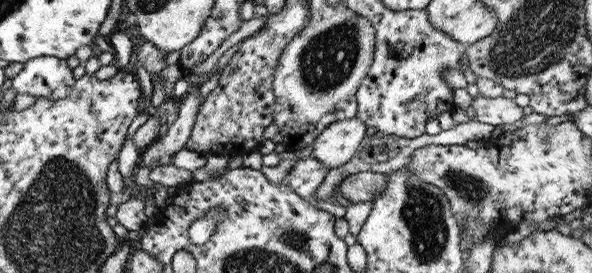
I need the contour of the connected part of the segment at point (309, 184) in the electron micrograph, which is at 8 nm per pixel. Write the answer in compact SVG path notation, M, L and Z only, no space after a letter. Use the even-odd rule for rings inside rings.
M312 156L300 159L294 163L288 186L292 187L302 198L308 198L317 192L328 174L327 166Z

